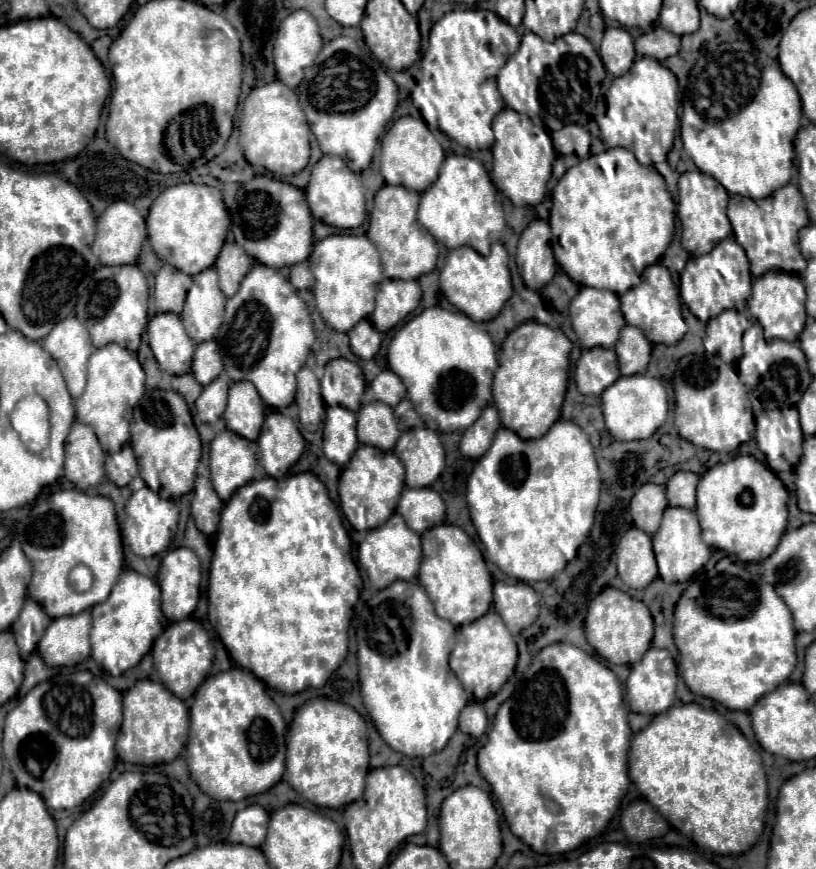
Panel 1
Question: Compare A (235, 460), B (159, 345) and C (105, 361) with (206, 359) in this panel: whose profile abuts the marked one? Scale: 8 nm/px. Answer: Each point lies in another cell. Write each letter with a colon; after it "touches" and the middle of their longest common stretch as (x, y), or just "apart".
A: apart
B: touches (192, 357)
C: apart

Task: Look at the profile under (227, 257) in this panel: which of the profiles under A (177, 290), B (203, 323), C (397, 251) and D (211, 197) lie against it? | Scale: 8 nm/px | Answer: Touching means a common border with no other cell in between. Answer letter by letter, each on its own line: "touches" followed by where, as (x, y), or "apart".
A: apart
B: touches (218, 282)
C: apart
D: touches (219, 252)

